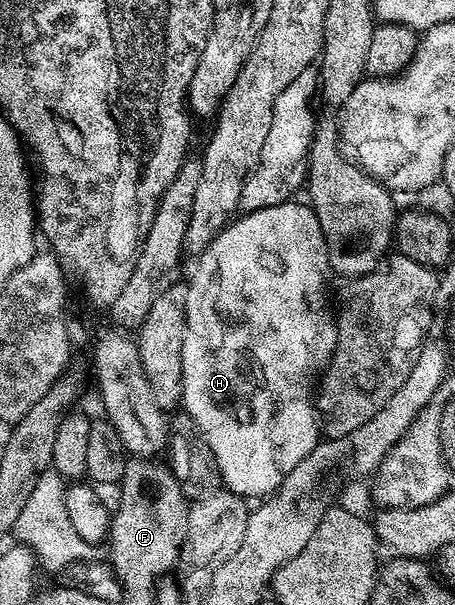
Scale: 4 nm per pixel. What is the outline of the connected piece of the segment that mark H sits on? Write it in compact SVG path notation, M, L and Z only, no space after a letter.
M292 199L265 207L261 211L243 213L236 216L226 227L198 254L195 270L191 273L191 281L187 287L187 330L183 336L183 400L182 408L197 423L205 443L209 443L213 455L217 459L219 476L222 484L232 493L238 493L244 499L263 499L278 489L285 475L305 459L313 451L313 447L321 440L321 430L316 406L313 398L317 393L317 382L321 374L331 362L335 344L339 338L339 326L336 314L327 306L327 277L331 273L331 264L327 258L327 244L321 231L321 223L317 223L317 215L311 210L310 204L298 205Z

